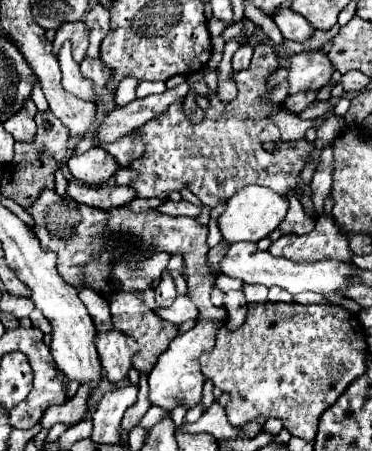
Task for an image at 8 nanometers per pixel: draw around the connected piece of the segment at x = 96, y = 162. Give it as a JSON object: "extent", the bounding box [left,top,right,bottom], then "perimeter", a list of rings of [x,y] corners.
{"extent":[67,147,119,185],"perimeter":[[[99,147],[79,155],[73,153],[67,161],[67,167],[71,175],[85,185],[101,185],[119,169],[115,157]]]}

